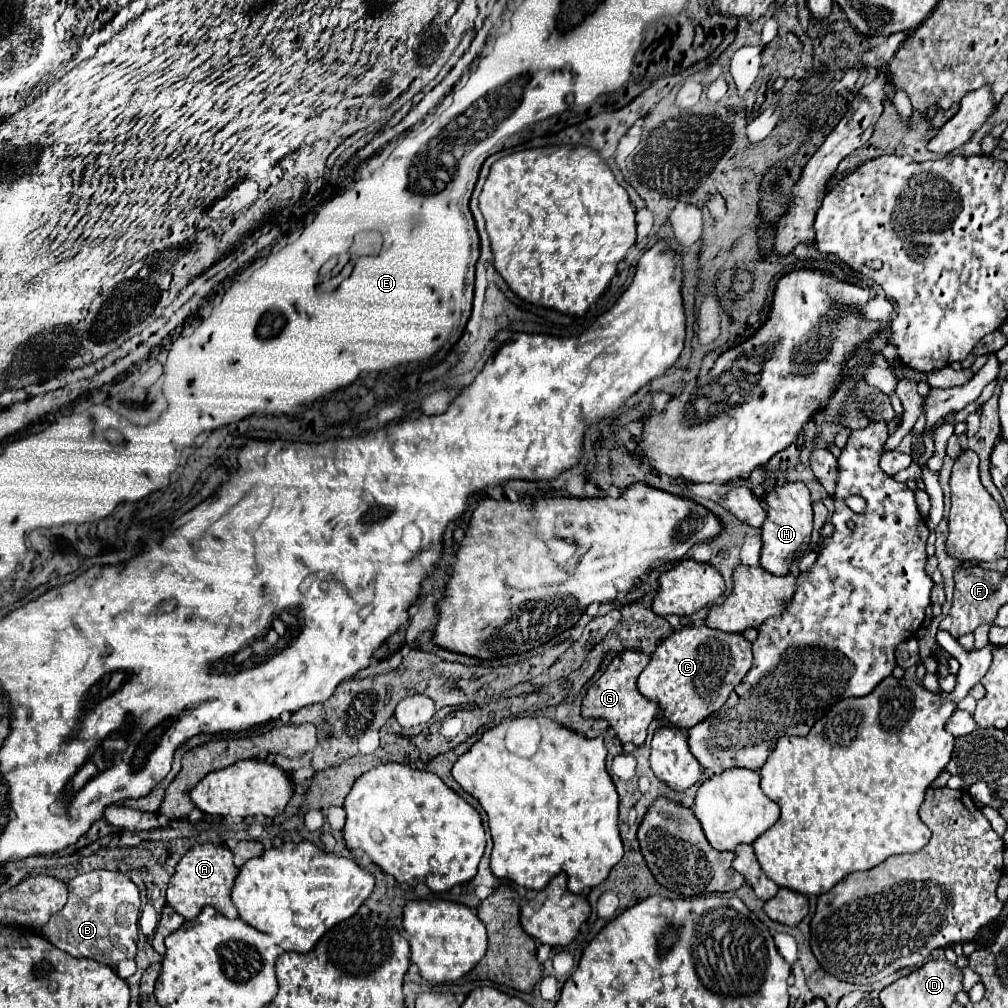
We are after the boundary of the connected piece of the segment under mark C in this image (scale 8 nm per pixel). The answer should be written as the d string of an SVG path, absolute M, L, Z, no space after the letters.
M707 625L687 627L673 631L657 645L649 665L639 675L637 687L647 699L659 703L663 717L671 725L691 729L723 707L729 693L751 669L751 657L751 643L741 633L725 633Z

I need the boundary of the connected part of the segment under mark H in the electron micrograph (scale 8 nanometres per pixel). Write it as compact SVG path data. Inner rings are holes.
M785 483L783 487L775 487L765 495L767 501L767 521L763 523L763 547L761 547L761 567L773 575L785 575L791 569L791 563L801 557L809 543L811 543L811 533L813 533L813 507L811 507L811 497L809 489L803 483Z

